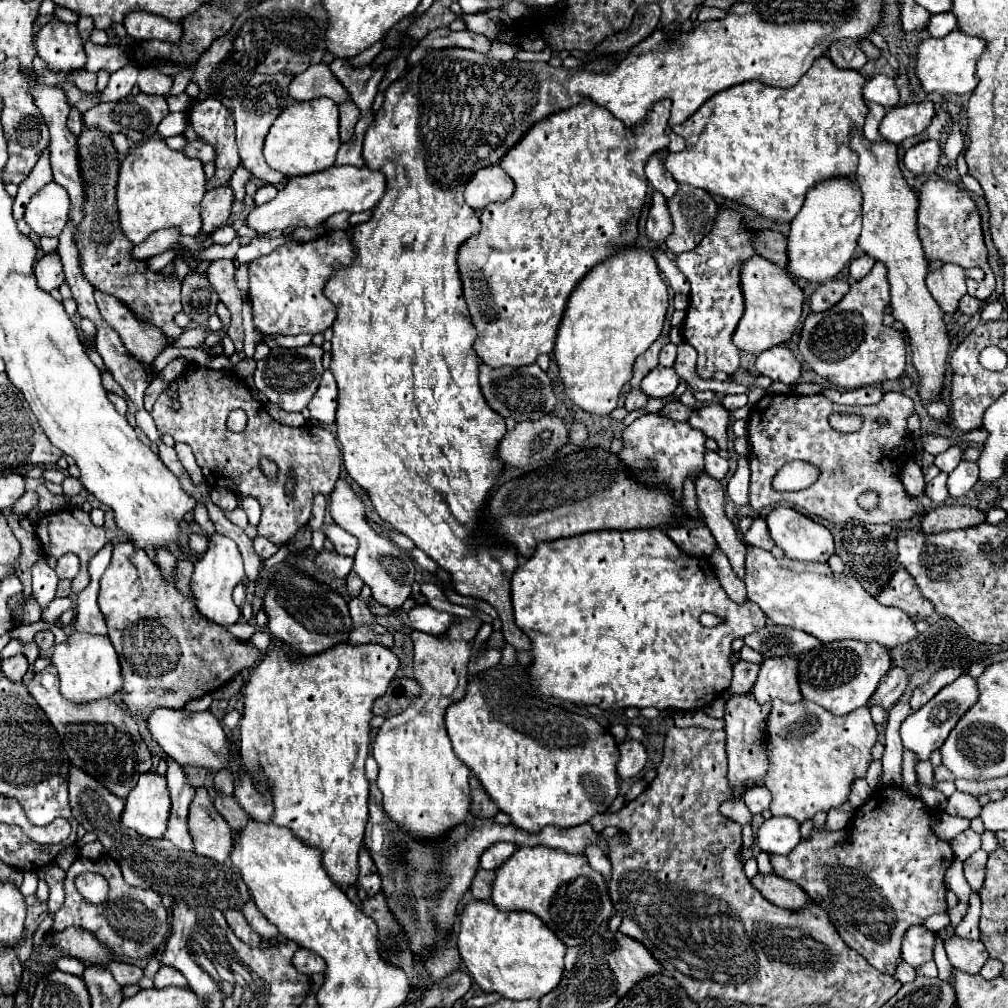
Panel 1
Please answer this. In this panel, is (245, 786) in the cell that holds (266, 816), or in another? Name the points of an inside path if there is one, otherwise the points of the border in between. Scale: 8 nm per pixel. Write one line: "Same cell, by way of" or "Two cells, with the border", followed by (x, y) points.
Same cell, by way of (245, 801)

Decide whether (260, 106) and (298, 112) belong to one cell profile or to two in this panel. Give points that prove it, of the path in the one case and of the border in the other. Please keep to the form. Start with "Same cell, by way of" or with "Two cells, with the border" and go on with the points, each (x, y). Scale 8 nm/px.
Two cells, with the border (286, 178), (284, 174), (274, 171), (266, 163), (263, 148), (270, 127), (280, 116), (280, 113), (294, 101)

